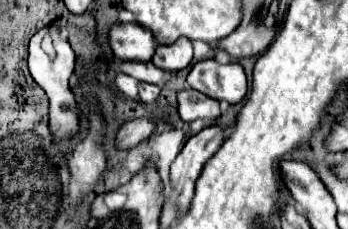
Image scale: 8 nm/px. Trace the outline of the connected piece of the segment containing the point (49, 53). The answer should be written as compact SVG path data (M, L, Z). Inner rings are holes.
M56 25L40 29L30 39L30 57L28 57L30 75L34 81L46 91L50 101L50 133L52 141L72 139L80 133L80 109L78 101L74 97L74 91L70 89L70 75L74 71L74 51L66 39L62 39L60 29Z

